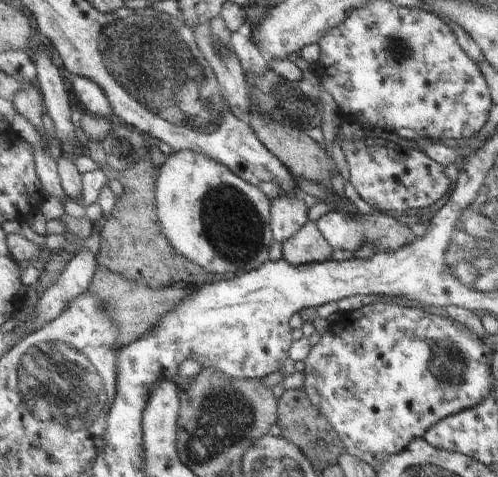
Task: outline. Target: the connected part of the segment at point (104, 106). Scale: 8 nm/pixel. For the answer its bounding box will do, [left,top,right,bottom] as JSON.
[71,76,113,117]

